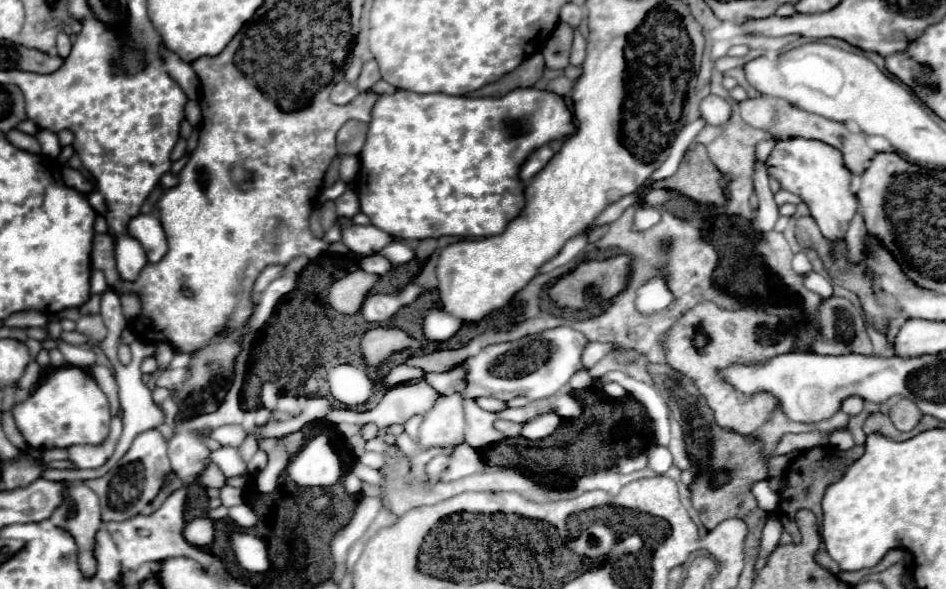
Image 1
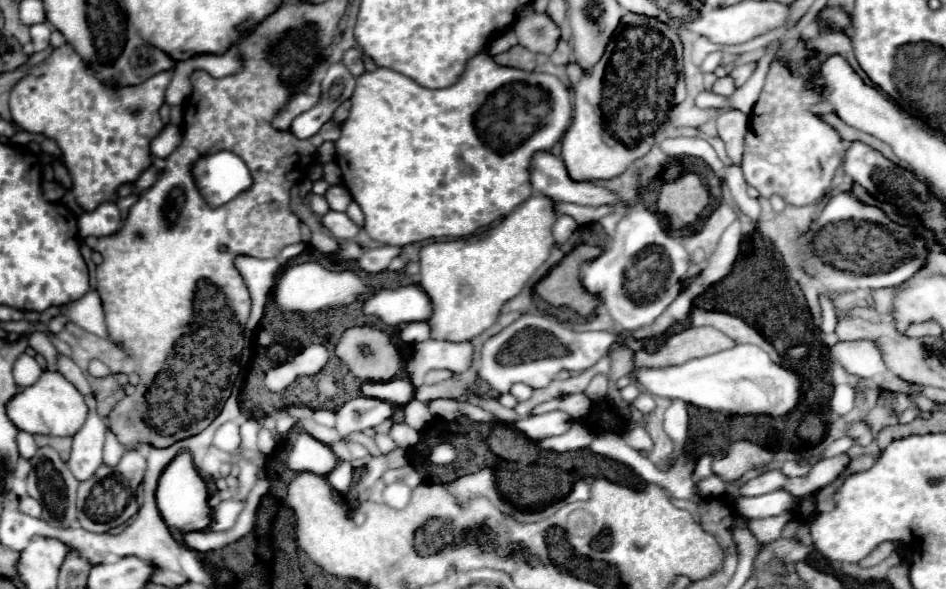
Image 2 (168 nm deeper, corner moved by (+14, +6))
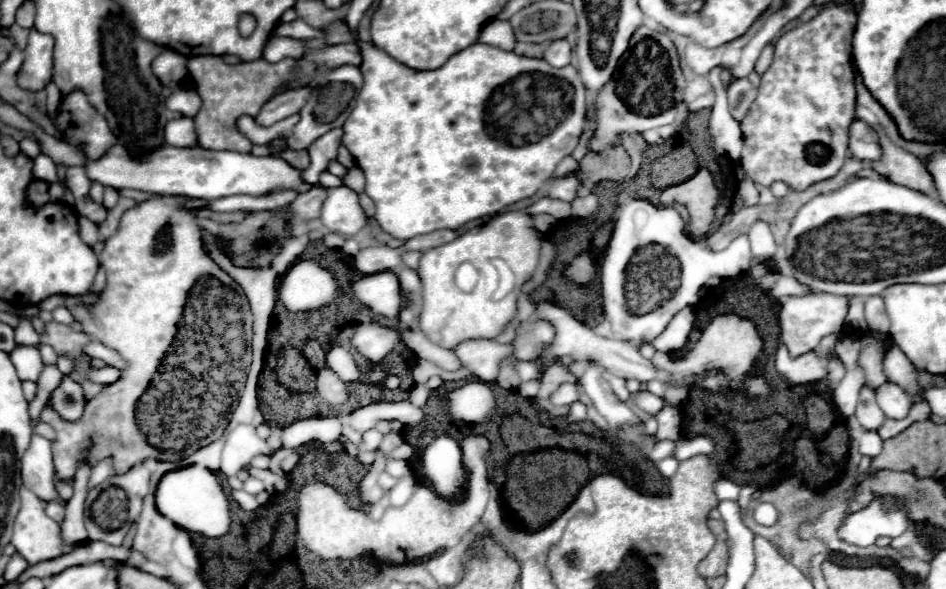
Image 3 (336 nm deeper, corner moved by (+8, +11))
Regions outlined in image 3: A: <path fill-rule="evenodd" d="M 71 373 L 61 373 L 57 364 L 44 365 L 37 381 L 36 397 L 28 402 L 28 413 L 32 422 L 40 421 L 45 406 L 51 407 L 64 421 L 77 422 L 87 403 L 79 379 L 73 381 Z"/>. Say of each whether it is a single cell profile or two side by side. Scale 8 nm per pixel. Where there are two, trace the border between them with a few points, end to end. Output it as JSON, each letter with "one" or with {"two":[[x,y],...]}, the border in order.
{"A":{"two":[[64,374],[49,394],[46,405]]}}

